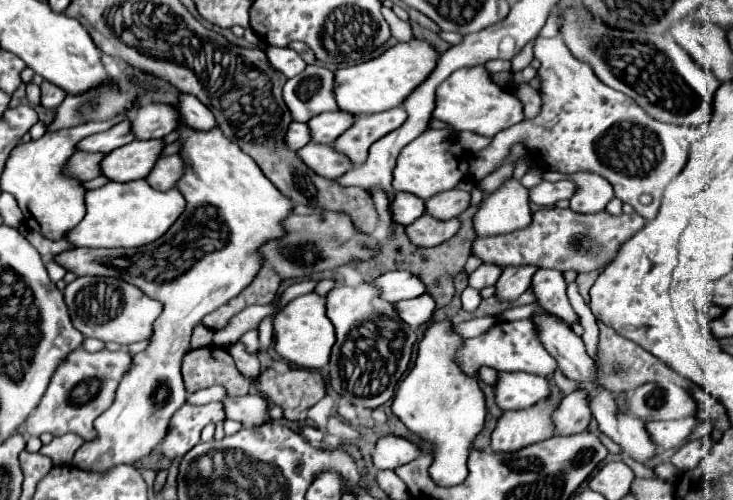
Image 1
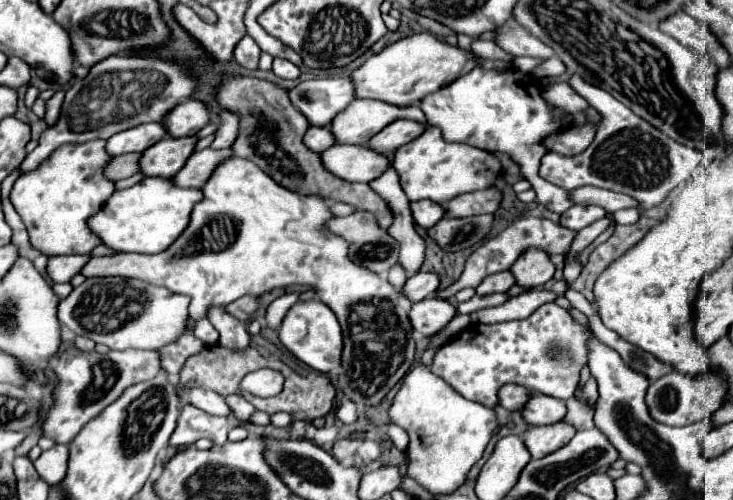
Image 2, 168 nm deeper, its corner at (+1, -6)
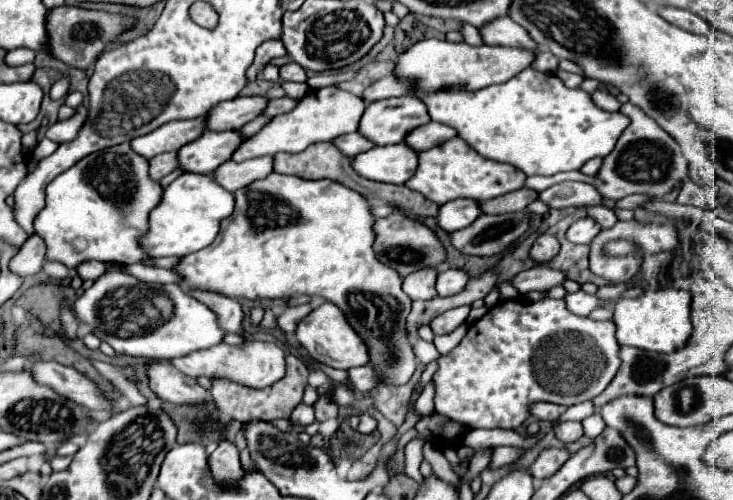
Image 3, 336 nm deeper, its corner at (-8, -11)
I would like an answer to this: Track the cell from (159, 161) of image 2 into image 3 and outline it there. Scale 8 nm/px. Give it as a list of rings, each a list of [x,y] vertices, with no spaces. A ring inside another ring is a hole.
[[[205,131],[199,139],[179,149],[177,155],[179,169],[183,173],[197,173],[197,175],[213,173],[223,161],[231,157],[231,153],[239,147],[241,141],[243,139],[237,135],[237,131],[223,131],[223,133]]]

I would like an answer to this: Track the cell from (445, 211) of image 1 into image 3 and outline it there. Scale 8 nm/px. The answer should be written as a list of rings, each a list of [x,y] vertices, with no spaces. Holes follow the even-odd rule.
[[[517,189],[513,193],[505,193],[501,197],[489,199],[481,203],[481,213],[485,215],[497,215],[497,213],[515,213],[515,211],[525,211],[531,201],[537,199],[537,191],[533,189]]]

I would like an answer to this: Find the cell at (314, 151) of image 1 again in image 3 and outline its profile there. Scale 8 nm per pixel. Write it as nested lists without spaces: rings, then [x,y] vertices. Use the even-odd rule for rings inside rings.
[[[405,143],[373,147],[353,157],[353,171],[357,175],[379,183],[405,183],[417,169],[417,151]]]

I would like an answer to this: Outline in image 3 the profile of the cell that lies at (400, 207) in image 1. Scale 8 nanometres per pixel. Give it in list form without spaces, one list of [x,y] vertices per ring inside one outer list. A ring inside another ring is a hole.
[[[455,199],[445,205],[441,205],[441,211],[437,213],[437,225],[447,231],[459,231],[467,225],[471,225],[481,215],[479,203],[473,199]]]

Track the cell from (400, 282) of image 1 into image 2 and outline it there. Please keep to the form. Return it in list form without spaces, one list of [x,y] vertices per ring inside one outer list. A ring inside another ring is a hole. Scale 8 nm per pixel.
[[[418,272],[406,280],[404,296],[412,302],[420,302],[428,298],[440,286],[440,276],[434,272]]]

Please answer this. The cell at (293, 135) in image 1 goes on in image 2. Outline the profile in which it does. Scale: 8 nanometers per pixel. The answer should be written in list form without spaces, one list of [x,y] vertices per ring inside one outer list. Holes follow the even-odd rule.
[[[326,126],[324,128],[310,128],[304,136],[304,144],[310,148],[310,150],[316,150],[316,152],[324,152],[328,148],[332,148],[336,144],[334,140],[334,134],[332,130],[328,130]]]

